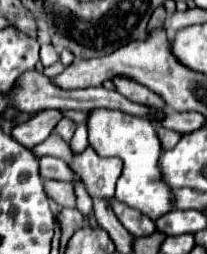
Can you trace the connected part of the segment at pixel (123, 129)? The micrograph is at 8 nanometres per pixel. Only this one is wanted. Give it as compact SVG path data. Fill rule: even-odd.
M96 109L90 111L88 117L88 139L94 151L100 157L120 157L124 167L122 175L117 181L114 197L118 201L124 201L142 213L146 213L152 221L158 217L174 211L174 191L172 187L164 181L162 171L160 171L160 155L162 155L162 145L158 139L156 125L144 117L134 117L126 115L122 111L110 111L110 109Z

